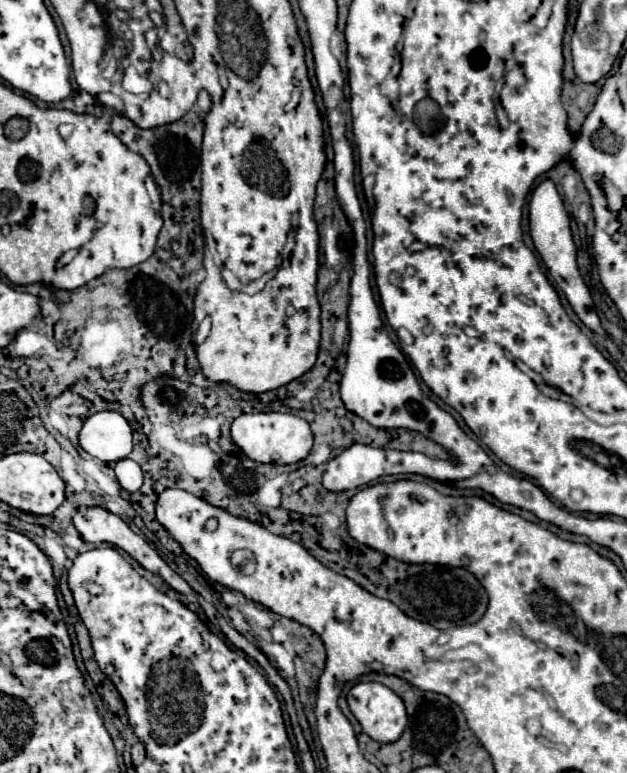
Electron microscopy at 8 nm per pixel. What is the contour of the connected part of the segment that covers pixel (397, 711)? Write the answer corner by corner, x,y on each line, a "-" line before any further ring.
379,682
355,684
347,694
347,702
349,702
353,716
359,720
363,732
381,744
391,744
395,740
399,740
399,736
403,734
403,728
407,726
407,712
405,712
403,700
391,688
387,688

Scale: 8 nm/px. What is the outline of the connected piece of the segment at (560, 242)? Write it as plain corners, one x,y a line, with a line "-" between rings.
543,180
531,194
531,204
529,204
529,226
531,226
531,238
535,242
535,248
537,252
541,254
549,274
553,276
553,280
557,282
557,286
561,286
561,290
565,292
571,308
575,310
577,318
589,328
593,330
595,334
599,334
599,326
601,326
601,320
595,312
595,306
593,306
593,298
589,294
589,288
585,286
581,274
579,274
579,268
577,268
577,260
575,260
575,242
573,242
573,236
571,236
571,230
569,230
569,216
563,208
563,200
553,184
553,180

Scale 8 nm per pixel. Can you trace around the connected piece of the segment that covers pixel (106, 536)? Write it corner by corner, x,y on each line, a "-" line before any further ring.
101,506
79,508
77,514
73,516
73,524
75,524
75,528
79,530
79,534
81,534
87,542
93,542
93,544
109,542
109,544
113,544
113,546
125,550
125,552
127,552
131,558
135,558
145,570
149,570
149,572
161,576
173,590
177,590
177,592
181,592
181,594
195,594
195,592
191,590
191,586
189,586
177,572
173,572
173,570
161,560
161,556
159,556
159,554
157,554
141,536
137,536
137,534
135,534
135,532
117,516
117,514
111,514
109,510
105,510
105,508
101,508

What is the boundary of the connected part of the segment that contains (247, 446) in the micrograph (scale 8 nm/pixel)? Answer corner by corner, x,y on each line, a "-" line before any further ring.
259,412
259,414
241,414
231,426
233,442
255,462
273,462
273,464
295,464
309,456
313,446
313,432
309,424
293,414
281,412

